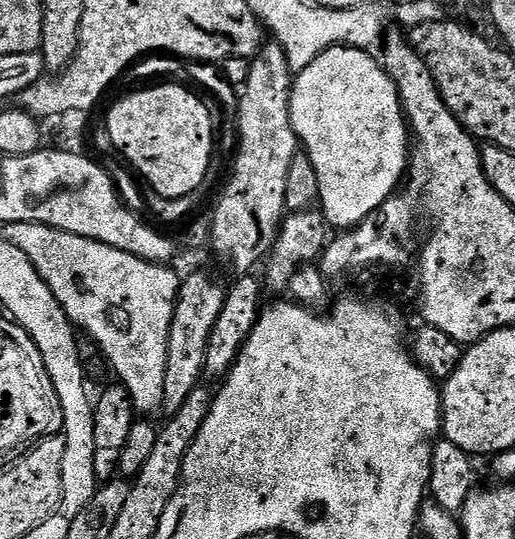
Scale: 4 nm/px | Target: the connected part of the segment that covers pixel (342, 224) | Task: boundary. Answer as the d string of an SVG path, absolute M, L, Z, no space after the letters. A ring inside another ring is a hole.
M347 44L328 49L298 73L292 86L292 126L296 129L296 135L300 138L301 146L303 146L309 159L314 163L314 169L318 171L318 183L320 184L319 204L322 206L322 212L327 217L329 226L336 228L337 225L337 230L340 231L347 231L359 225L375 209L379 209L387 197L393 196L397 192L398 186L405 180L406 170L410 164L410 125L404 116L404 107L400 103L400 95L396 90L396 84L388 76L387 69L377 58L375 61L370 54L372 53L365 51L363 48L349 48Z

